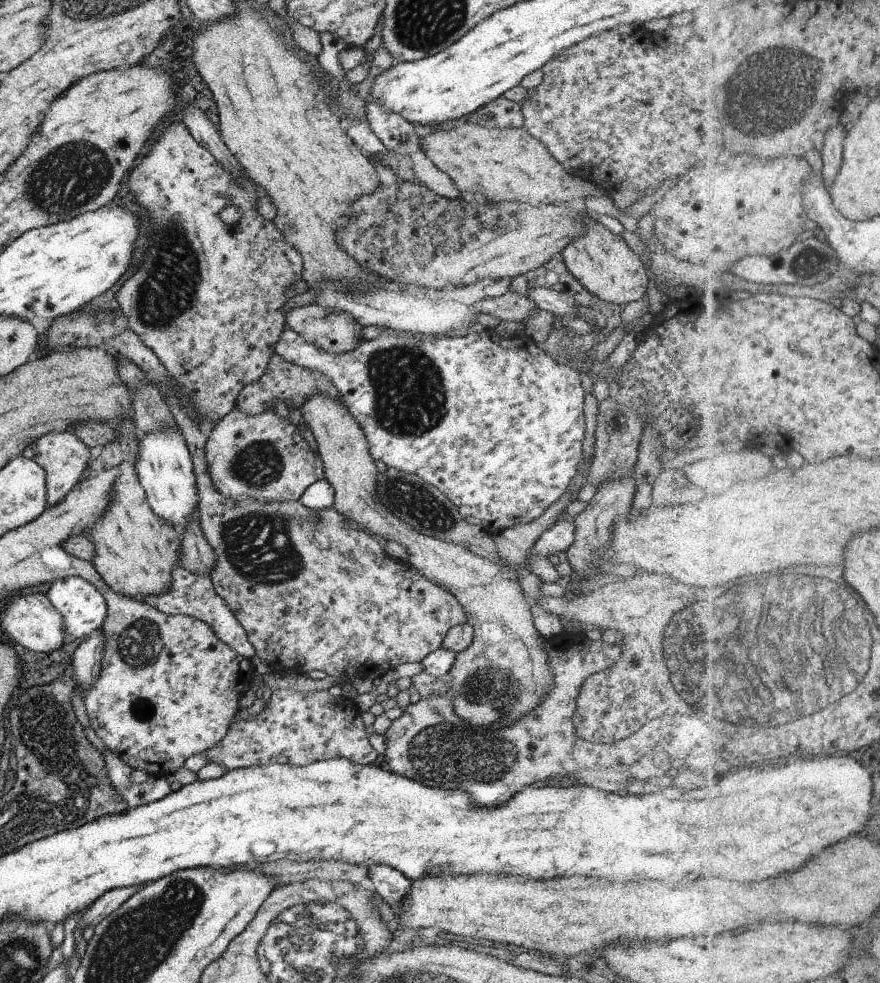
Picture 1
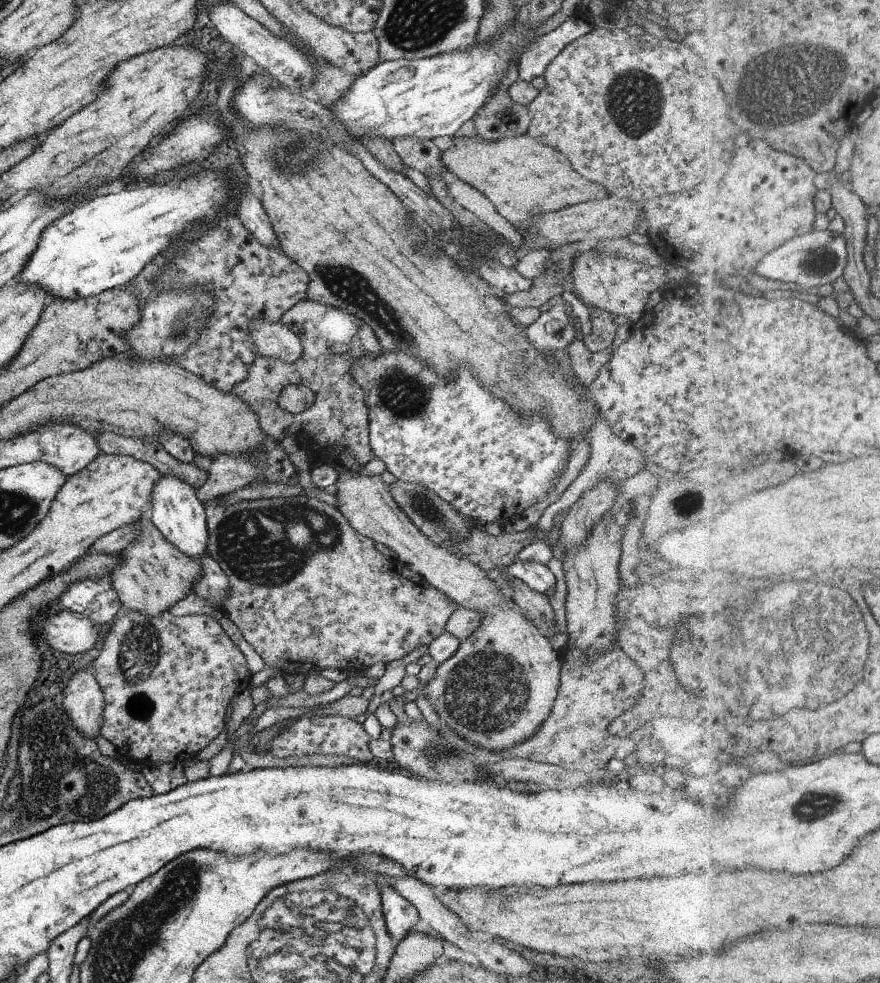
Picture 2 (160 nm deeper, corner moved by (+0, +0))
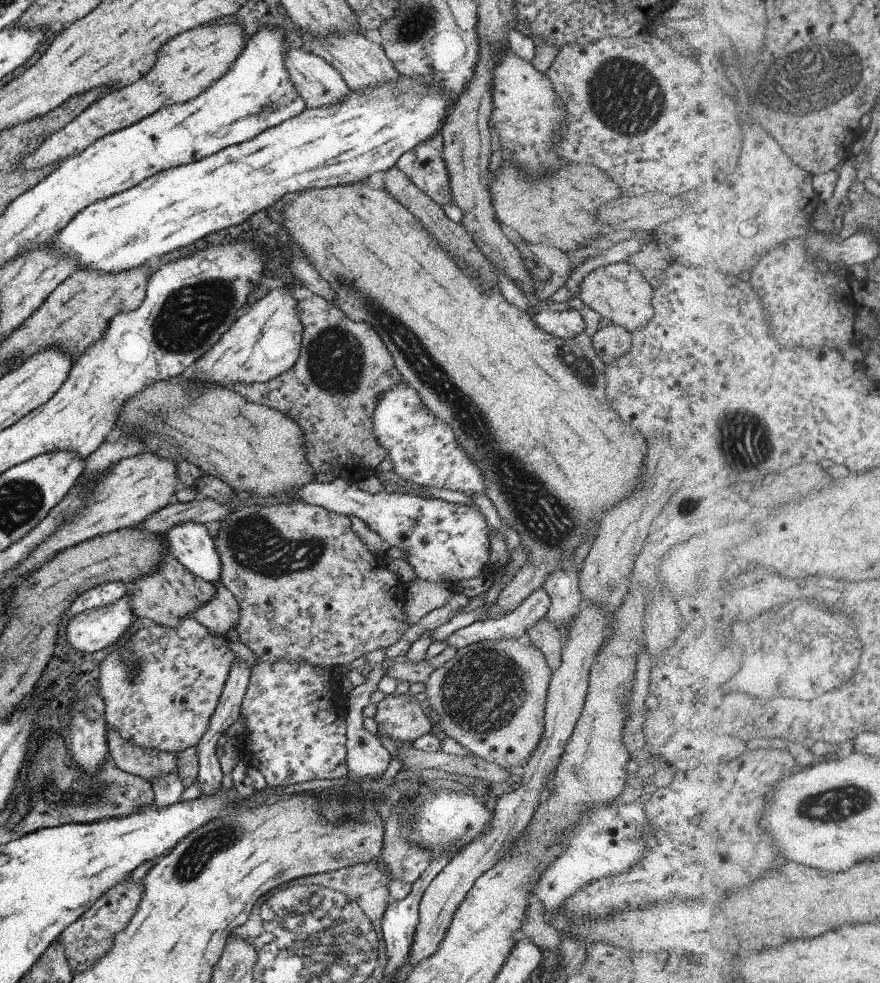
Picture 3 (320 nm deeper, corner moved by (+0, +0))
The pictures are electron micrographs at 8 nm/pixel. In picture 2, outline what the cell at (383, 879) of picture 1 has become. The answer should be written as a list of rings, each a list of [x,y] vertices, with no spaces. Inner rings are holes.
[[[380,888],[380,903],[386,931],[395,943],[421,920],[415,907],[392,888]]]

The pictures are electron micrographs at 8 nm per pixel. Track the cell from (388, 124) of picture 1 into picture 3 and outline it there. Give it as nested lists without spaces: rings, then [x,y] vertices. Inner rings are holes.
[[[429,140],[423,144],[417,143],[411,150],[404,152],[394,166],[438,207],[451,204],[444,161],[439,158],[439,148]]]

